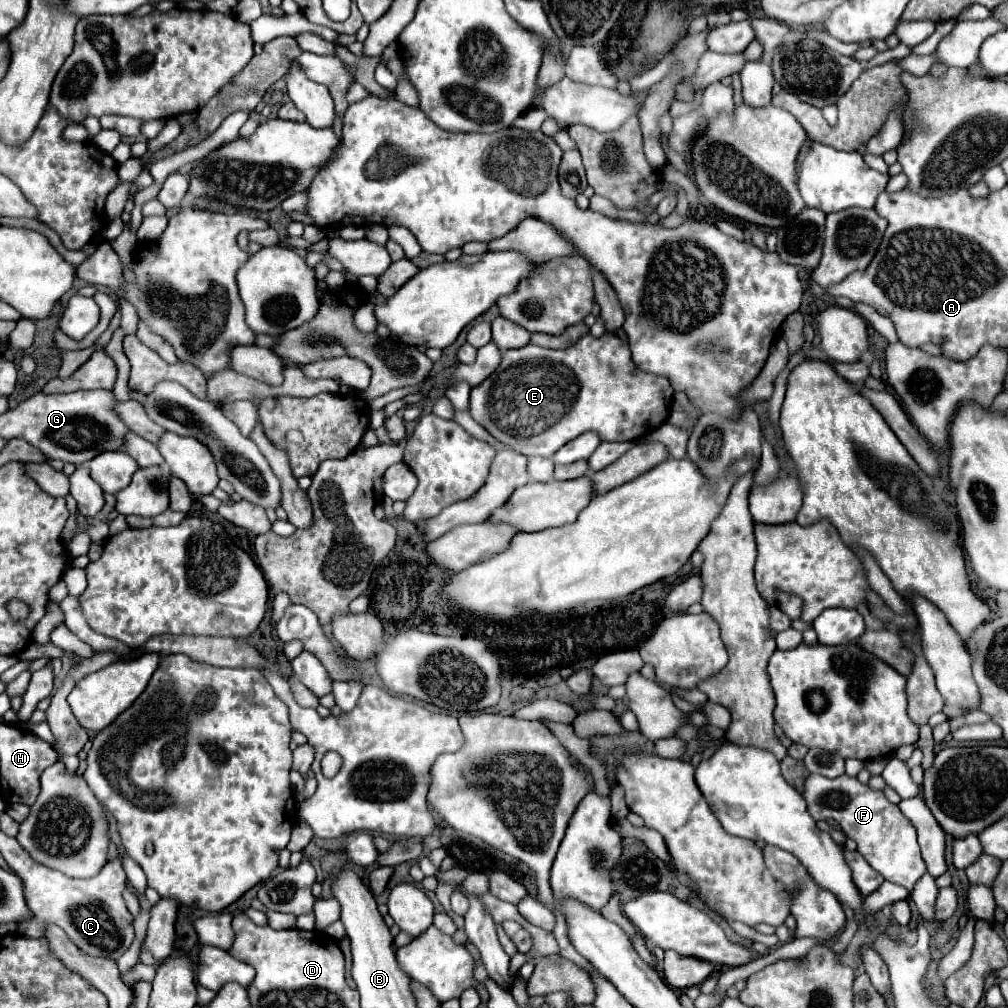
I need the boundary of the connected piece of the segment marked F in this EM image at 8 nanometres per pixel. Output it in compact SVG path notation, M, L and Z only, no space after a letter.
M809 775L805 781L803 799L807 801L809 813L815 821L833 819L841 827L841 831L857 843L857 851L865 857L865 861L887 881L913 891L915 883L925 875L927 869L919 853L913 823L901 813L897 805L887 801L883 791L873 791L849 775L841 775L835 779Z

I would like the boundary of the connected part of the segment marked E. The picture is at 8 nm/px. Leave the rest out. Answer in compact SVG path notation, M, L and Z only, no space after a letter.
M605 333L599 339L585 335L565 351L529 343L521 349L503 351L499 367L481 385L471 389L471 417L505 447L525 457L553 457L565 443L585 431L597 431L603 441L635 441L667 421L673 397L673 389L665 377L635 369L627 343L617 335Z

